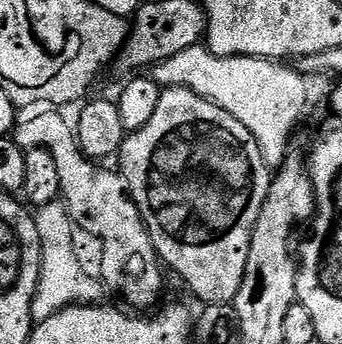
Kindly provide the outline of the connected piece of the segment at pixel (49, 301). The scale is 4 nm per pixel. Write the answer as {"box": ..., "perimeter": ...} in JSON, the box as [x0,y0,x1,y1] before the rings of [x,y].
{"box":[31,200,107,323],"perimeter":[[[55,200],[47,207],[36,210],[37,226],[39,227],[39,243],[41,244],[41,270],[39,283],[35,291],[35,299],[31,303],[31,319],[36,323],[51,319],[72,305],[96,305],[104,302],[107,289],[96,276],[85,270],[77,249],[73,246],[75,226],[69,217],[69,211],[60,200]]]}

